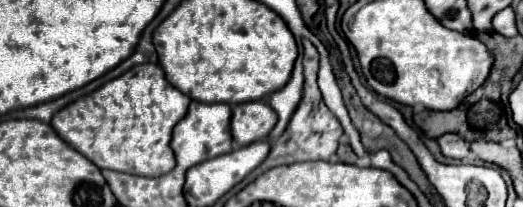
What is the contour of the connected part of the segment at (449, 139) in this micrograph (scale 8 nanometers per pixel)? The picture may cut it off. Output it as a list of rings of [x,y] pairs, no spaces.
[[[444,134],[438,138],[438,146],[442,150],[444,156],[454,158],[454,160],[462,160],[468,156],[468,144],[458,136],[458,134]]]

